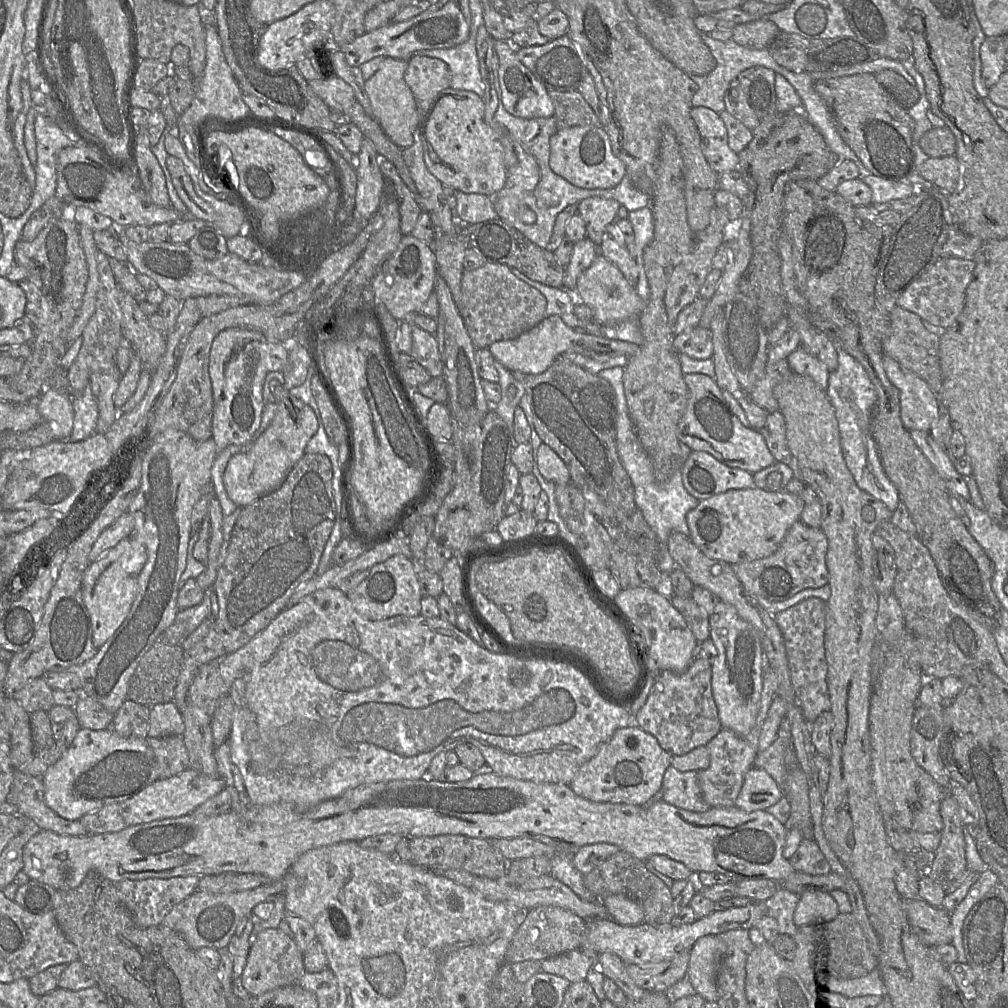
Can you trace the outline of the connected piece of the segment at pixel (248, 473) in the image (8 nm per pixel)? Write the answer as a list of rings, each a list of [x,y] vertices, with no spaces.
[[[286,397],[278,400],[274,419],[255,441],[250,451],[233,455],[230,458],[223,474],[228,497],[239,508],[244,508],[259,498],[276,491],[294,465],[305,454],[305,447],[317,431],[317,427],[314,412],[300,399]]]

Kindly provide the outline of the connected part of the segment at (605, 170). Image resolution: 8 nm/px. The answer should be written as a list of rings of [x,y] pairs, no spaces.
[[[600,125],[557,130],[550,138],[549,166],[556,175],[583,189],[614,188],[626,175],[624,163],[614,155],[609,136]]]

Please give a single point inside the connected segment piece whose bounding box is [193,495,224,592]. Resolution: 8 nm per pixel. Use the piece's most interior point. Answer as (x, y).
(206, 550)

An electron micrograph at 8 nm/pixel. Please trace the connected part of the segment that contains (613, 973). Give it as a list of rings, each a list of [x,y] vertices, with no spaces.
[[[603,952],[598,954],[601,972],[610,978],[624,992],[629,1000],[640,1000],[647,991],[637,986],[626,971],[626,964],[614,953]]]

